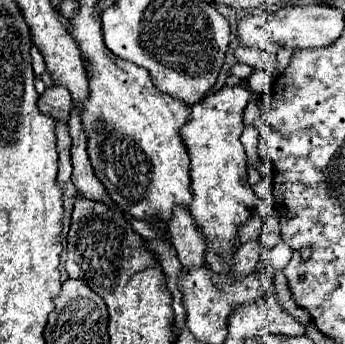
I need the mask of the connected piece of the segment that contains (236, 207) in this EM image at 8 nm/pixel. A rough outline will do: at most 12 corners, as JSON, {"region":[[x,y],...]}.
{"region":[[253,92],[191,108],[191,216],[213,274],[235,278],[239,228],[259,198],[239,136]]}

